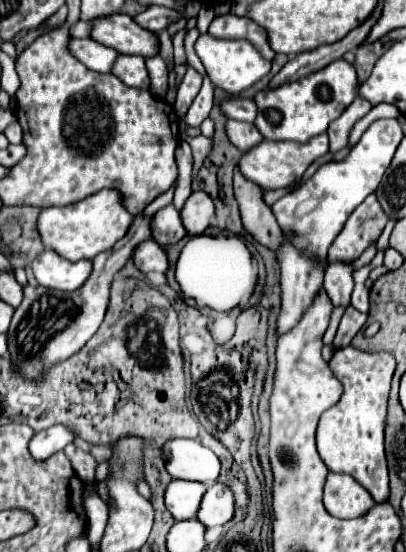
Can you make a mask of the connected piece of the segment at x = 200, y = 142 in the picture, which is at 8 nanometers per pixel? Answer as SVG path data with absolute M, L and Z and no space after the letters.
M185 136L185 140L189 142L189 146L193 148L193 178L199 172L199 166L203 166L203 162L207 160L207 154L211 154L211 138L205 136Z

